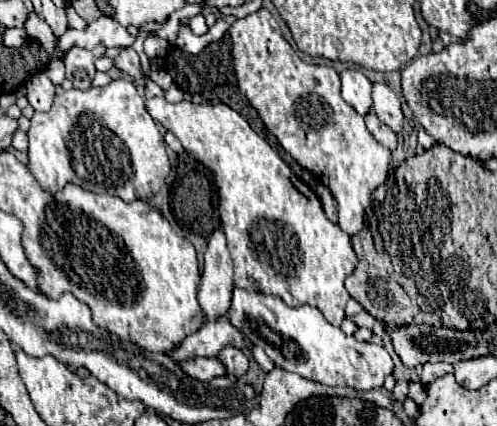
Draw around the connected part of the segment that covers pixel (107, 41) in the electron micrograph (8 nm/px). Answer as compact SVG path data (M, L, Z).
M99 17L97 21L89 23L85 29L67 29L63 37L59 37L59 47L63 51L71 47L81 47L81 49L93 49L95 45L103 47L131 47L137 37L129 35L125 27L121 27L115 19L111 17Z

